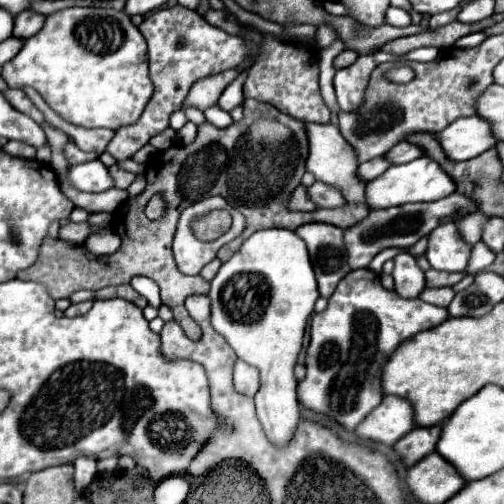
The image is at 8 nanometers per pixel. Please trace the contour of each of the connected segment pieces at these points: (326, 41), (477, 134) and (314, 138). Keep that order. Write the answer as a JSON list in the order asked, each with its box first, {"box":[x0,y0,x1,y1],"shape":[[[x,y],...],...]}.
[{"box":[315,25,337,47],"shape":[[[319,25],[319,27],[317,27],[315,41],[319,43],[319,47],[329,47],[335,37],[337,37],[337,33],[335,33],[331,27],[327,27],[327,25]]]},{"box":[437,115,497,161],"shape":[[[477,115],[453,121],[449,127],[445,127],[445,131],[437,133],[437,139],[441,141],[445,155],[453,161],[473,159],[497,145],[489,123]]]},{"box":[305,123,365,203],"shape":[[[305,123],[305,133],[309,139],[309,155],[307,155],[307,171],[315,175],[317,181],[329,183],[329,185],[337,185],[345,197],[345,201],[351,203],[365,203],[365,183],[361,183],[355,177],[355,169],[357,169],[357,157],[353,147],[343,139],[341,131],[337,125],[327,123],[327,125],[319,125],[319,123]]]}]

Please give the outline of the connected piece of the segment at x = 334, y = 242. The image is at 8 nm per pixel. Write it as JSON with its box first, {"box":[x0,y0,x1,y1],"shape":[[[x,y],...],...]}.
{"box":[295,223,351,297],"shape":[[[307,223],[295,231],[309,249],[321,297],[331,297],[337,283],[351,271],[343,247],[343,229],[329,223]]]}

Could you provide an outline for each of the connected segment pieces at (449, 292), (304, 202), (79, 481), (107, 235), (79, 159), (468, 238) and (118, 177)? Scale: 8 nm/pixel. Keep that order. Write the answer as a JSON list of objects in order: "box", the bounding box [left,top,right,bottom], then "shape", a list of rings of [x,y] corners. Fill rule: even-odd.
[{"box":[421,287,455,307],"shape":[[[437,287],[437,289],[425,289],[421,293],[421,299],[439,307],[447,307],[451,303],[451,299],[455,297],[455,291],[451,287]]]},{"box":[287,185,315,211],"shape":[[[299,185],[299,187],[293,191],[287,207],[289,207],[291,211],[313,211],[313,209],[315,209],[315,205],[313,205],[313,201],[307,197],[303,185]]]},{"box":[73,457,97,495],"shape":[[[79,457],[73,465],[75,465],[73,483],[77,487],[77,495],[83,495],[85,487],[91,483],[93,475],[97,473],[97,467],[95,467],[95,461],[93,459],[87,459],[87,457]]]},{"box":[83,229,121,255],"shape":[[[101,229],[99,233],[89,235],[89,239],[85,239],[83,243],[83,247],[93,255],[111,255],[119,249],[119,245],[121,245],[121,239],[113,229]]]},{"box":[65,141,99,165],"shape":[[[67,141],[65,143],[65,157],[69,159],[69,163],[71,165],[75,165],[75,163],[83,163],[83,161],[93,161],[93,159],[97,159],[99,155],[97,153],[93,153],[93,151],[81,151],[73,141]]]},{"box":[455,211,485,245],"shape":[[[475,211],[475,213],[469,213],[469,215],[463,215],[455,221],[457,225],[457,231],[459,231],[459,237],[465,241],[465,243],[471,243],[475,245],[481,237],[481,225],[485,221],[485,215]]]},{"box":[109,165,135,189],"shape":[[[117,165],[109,167],[109,173],[111,173],[111,177],[113,177],[117,189],[127,189],[127,187],[133,183],[133,179],[135,179],[133,173],[127,173],[127,171],[123,171],[123,169],[117,167]]]}]

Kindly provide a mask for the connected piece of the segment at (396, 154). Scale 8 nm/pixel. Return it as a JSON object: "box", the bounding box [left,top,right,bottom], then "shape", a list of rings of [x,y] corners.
{"box":[383,141,423,165],"shape":[[[401,141],[395,147],[391,147],[383,157],[389,159],[389,163],[393,163],[393,165],[401,165],[401,163],[409,163],[409,161],[421,157],[421,155],[423,155],[423,151],[417,145]]]}

